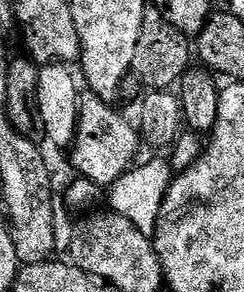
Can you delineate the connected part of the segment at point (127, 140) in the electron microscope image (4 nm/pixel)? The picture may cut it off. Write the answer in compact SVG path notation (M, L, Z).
M84 94L79 101L79 125L75 131L75 142L69 148L71 163L79 170L78 174L95 183L99 189L110 188L126 171L132 170L139 143L141 147L141 135L136 124L134 127L115 109L101 97Z

